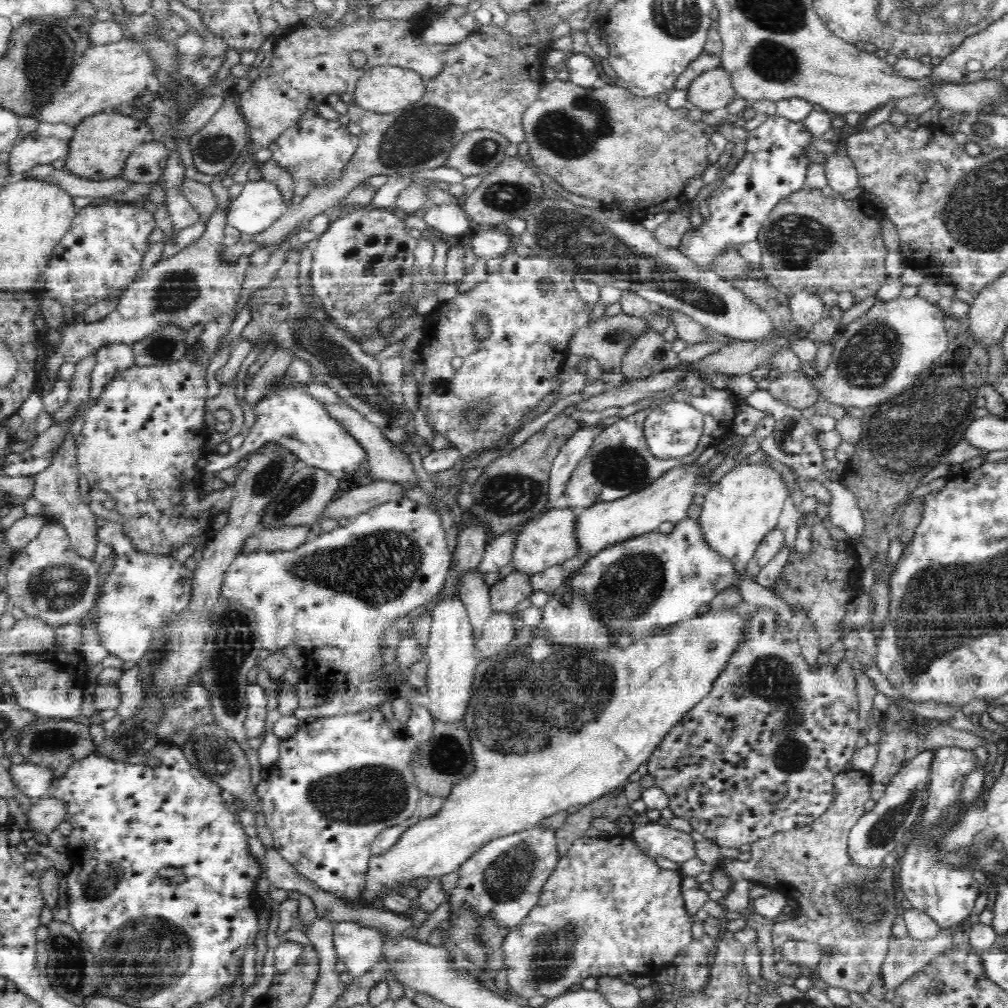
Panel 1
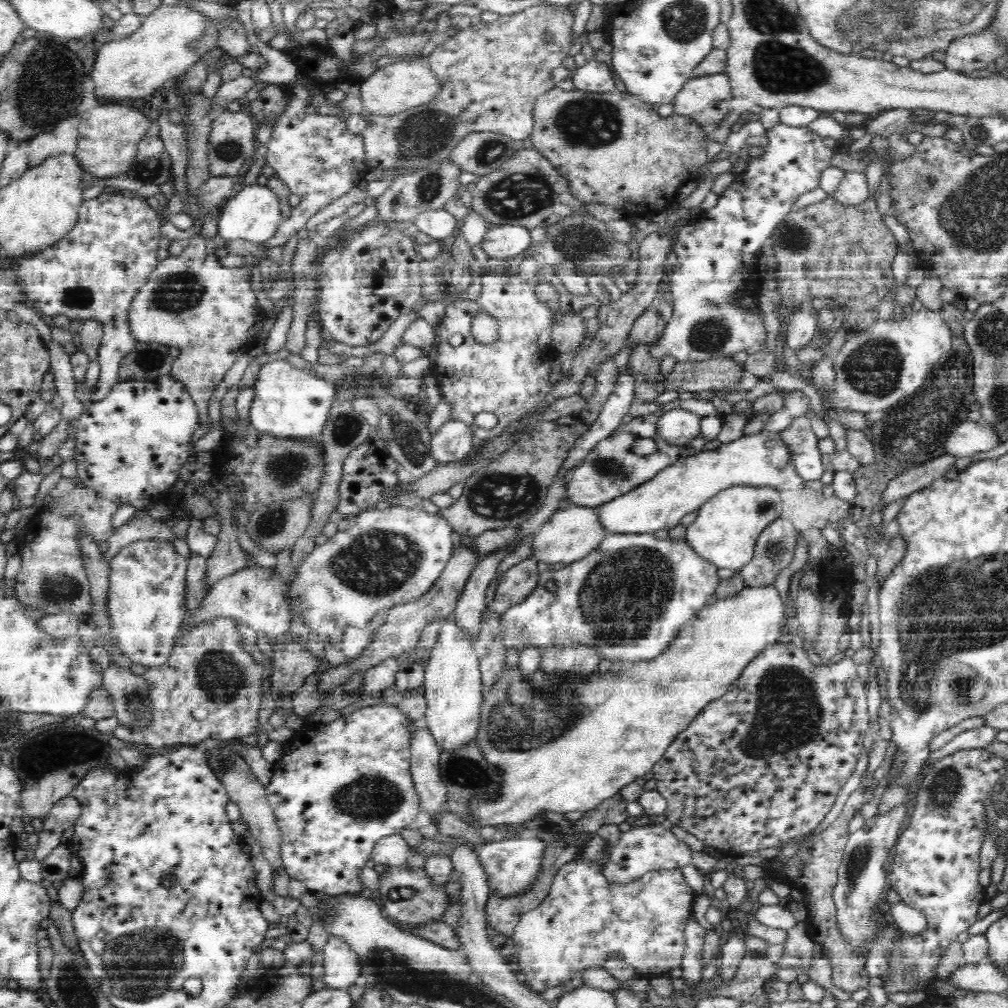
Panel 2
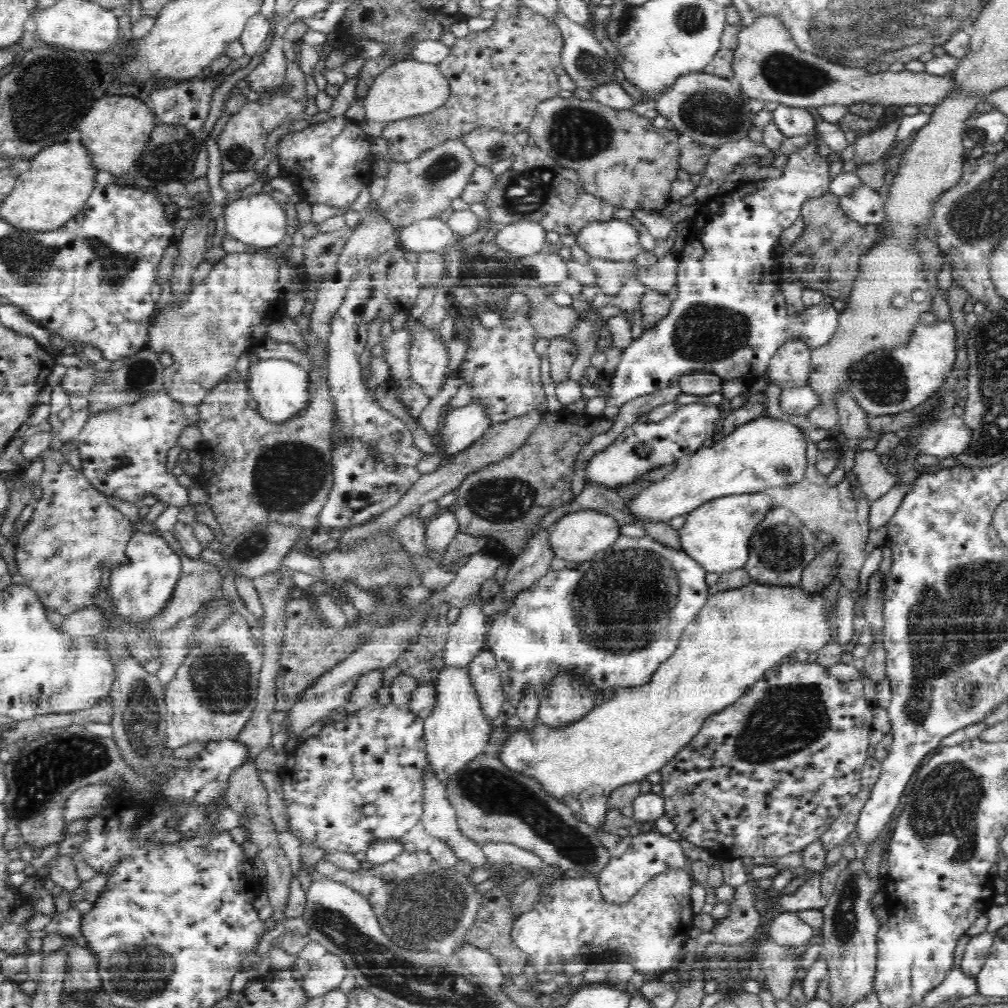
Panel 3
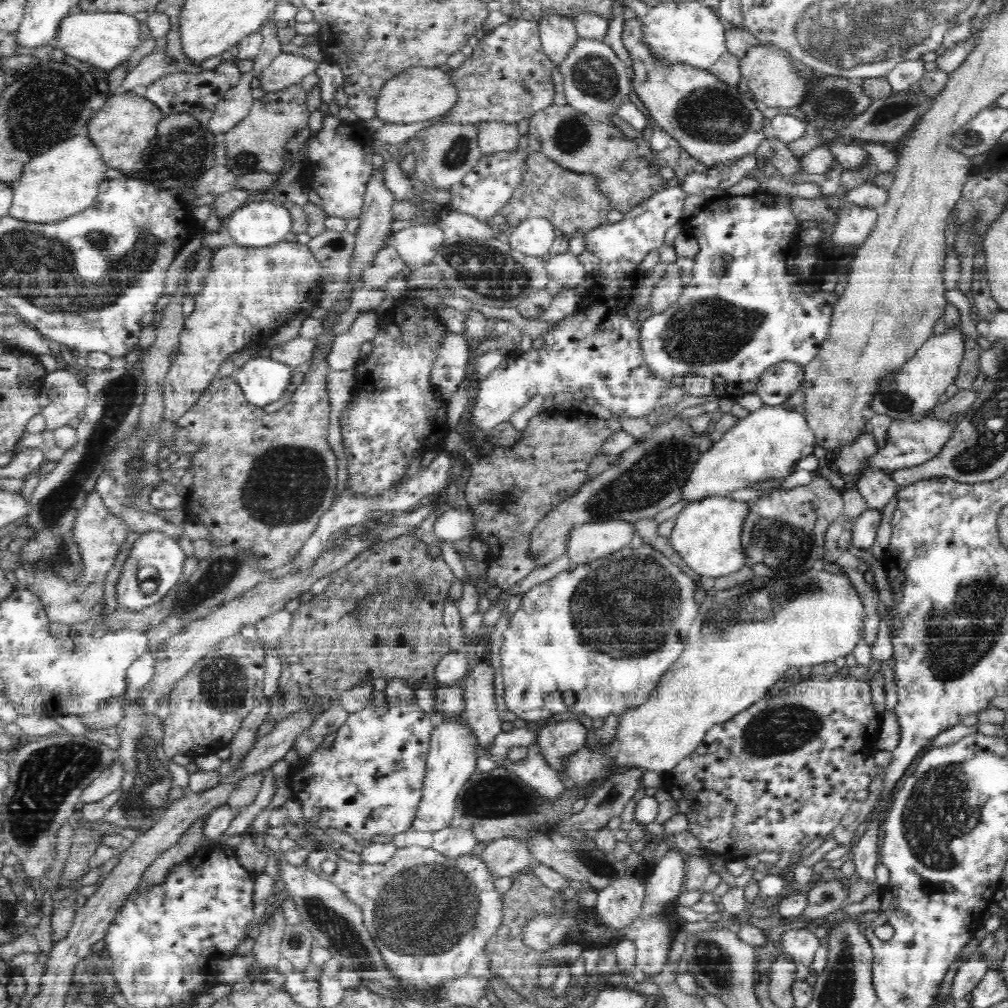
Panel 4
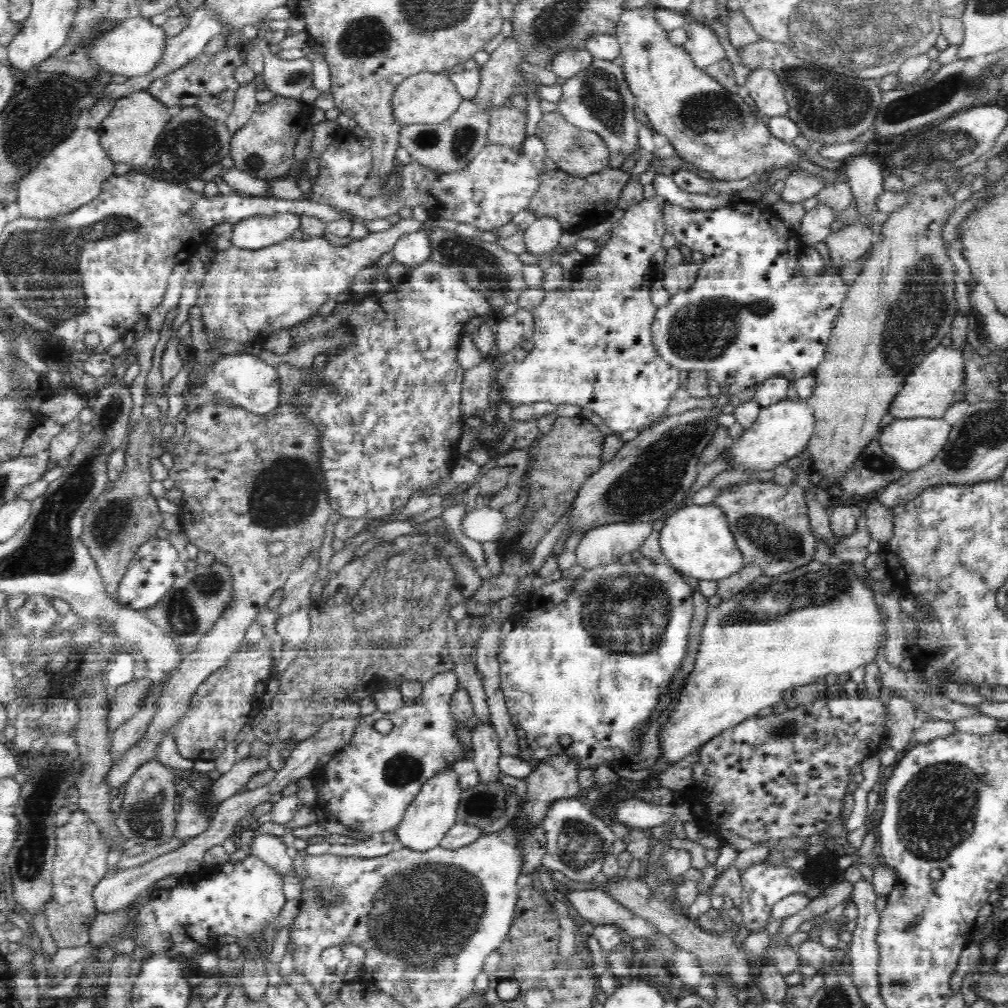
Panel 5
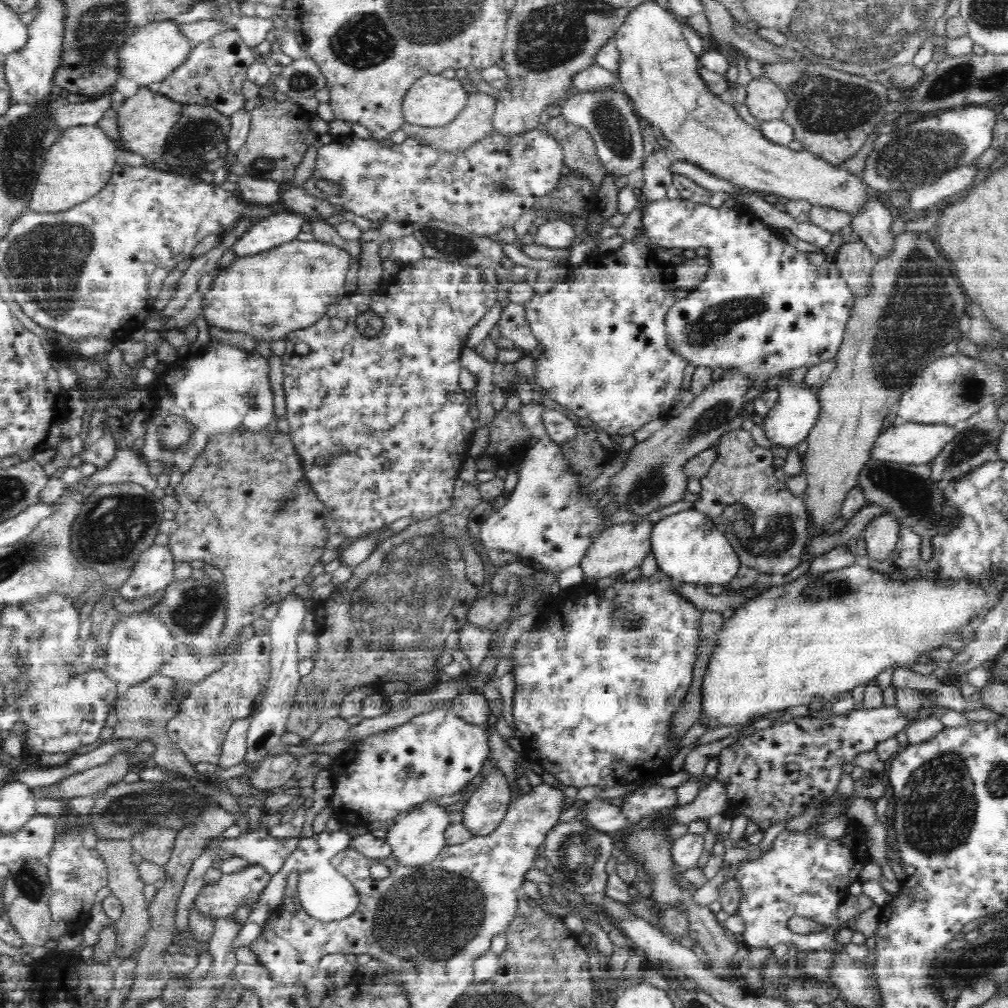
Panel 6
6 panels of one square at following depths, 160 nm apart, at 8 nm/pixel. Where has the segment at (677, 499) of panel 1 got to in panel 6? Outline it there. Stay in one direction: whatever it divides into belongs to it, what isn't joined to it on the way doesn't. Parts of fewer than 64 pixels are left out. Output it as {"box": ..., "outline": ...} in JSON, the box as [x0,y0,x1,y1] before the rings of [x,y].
{"box":[764,381,820,450],"outline":[[[804,381],[783,382],[779,387],[778,402],[764,416],[764,432],[766,437],[775,446],[782,446],[789,450],[799,442],[807,440],[807,435],[815,427],[820,416],[820,399],[817,398],[817,390],[810,389]]]}

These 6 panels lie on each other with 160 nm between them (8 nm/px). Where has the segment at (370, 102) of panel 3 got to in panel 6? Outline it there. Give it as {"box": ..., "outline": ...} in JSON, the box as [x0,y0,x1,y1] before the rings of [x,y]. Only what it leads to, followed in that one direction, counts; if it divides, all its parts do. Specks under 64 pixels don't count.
{"box":[402,74,468,127],"outline":[[[428,74],[413,82],[402,100],[403,119],[422,127],[440,127],[452,122],[466,106],[468,91],[458,79],[448,80],[441,75]]]}

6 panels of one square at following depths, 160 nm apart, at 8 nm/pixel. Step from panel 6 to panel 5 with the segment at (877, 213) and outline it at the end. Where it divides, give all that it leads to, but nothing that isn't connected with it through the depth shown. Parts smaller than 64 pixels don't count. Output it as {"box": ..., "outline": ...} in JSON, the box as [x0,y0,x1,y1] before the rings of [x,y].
{"box":[846,155,884,214],"outline":[[[855,155],[848,159],[846,165],[851,193],[858,214],[874,214],[878,212],[876,202],[884,192],[884,170],[878,161],[868,155]]]}

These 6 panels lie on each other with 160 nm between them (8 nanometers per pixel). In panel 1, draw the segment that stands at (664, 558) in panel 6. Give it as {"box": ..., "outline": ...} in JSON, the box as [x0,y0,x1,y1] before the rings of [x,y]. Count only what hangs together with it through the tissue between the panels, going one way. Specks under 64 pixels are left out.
{"box":[698,461,790,572],"outline":[[[749,461],[748,464],[738,463],[718,484],[706,490],[704,495],[702,512],[698,518],[704,532],[704,541],[720,557],[726,557],[732,564],[736,564],[738,572],[744,572],[748,560],[752,560],[768,532],[777,528],[790,491],[782,476],[770,465]]]}

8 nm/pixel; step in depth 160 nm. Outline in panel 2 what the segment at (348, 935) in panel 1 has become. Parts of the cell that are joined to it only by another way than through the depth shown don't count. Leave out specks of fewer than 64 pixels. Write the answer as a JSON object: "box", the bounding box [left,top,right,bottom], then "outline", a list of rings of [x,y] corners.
{"box":[322,936,362,988],"outline":[[[329,936],[326,945],[322,948],[324,954],[324,981],[326,988],[349,988],[361,980],[362,961],[341,938]]]}

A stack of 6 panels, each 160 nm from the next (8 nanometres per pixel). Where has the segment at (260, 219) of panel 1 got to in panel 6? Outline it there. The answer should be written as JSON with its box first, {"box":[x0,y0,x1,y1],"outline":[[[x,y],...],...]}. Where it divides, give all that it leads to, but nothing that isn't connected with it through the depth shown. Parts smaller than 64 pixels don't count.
{"box":[233,212,309,257],"outline":[[[294,212],[276,213],[250,226],[233,246],[236,257],[252,256],[296,239],[309,219]]]}

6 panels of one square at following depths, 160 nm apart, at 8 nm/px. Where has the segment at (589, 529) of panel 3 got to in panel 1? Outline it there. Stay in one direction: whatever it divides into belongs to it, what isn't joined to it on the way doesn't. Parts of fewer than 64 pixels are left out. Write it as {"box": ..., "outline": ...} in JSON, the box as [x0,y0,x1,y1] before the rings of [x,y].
{"box":[512,505,578,575],"outline":[[[561,505],[558,509],[550,510],[526,524],[512,528],[514,535],[517,536],[517,540],[514,541],[512,560],[515,562],[516,571],[533,575],[578,556],[577,518],[572,507]]]}

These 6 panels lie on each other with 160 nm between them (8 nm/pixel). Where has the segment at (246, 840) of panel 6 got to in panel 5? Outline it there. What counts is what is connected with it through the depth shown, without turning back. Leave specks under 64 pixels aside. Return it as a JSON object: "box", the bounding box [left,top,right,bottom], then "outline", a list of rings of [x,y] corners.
{"box":[250,833,293,876],"outline":[[[256,833],[250,844],[250,855],[260,858],[282,876],[288,874],[293,866],[288,847],[281,836]]]}

